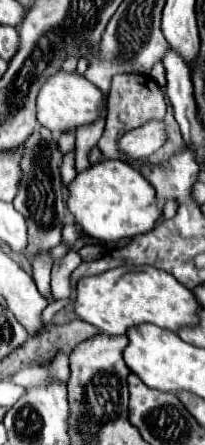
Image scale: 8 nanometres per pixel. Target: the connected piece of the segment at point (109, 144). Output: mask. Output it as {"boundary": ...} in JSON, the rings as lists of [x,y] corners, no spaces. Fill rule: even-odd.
{"boundary":[[[129,74],[129,79],[113,79],[111,81],[111,89],[109,89],[109,97],[107,97],[107,125],[105,125],[105,133],[99,139],[99,149],[107,159],[123,159],[123,161],[131,161],[137,167],[143,167],[143,163],[149,163],[147,159],[129,159],[127,155],[123,155],[117,147],[119,137],[125,135],[131,129],[141,127],[143,123],[147,123],[149,119],[163,119],[165,117],[165,95],[159,89],[159,85],[149,75],[133,75]]]}

